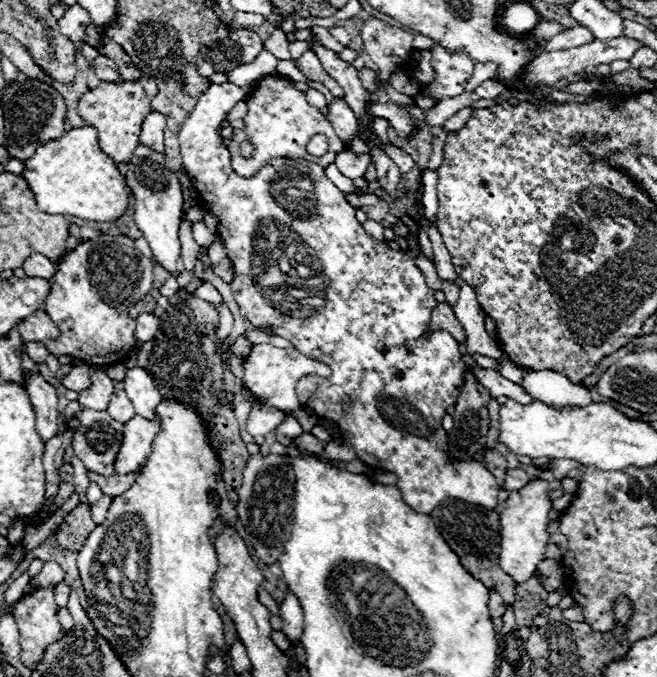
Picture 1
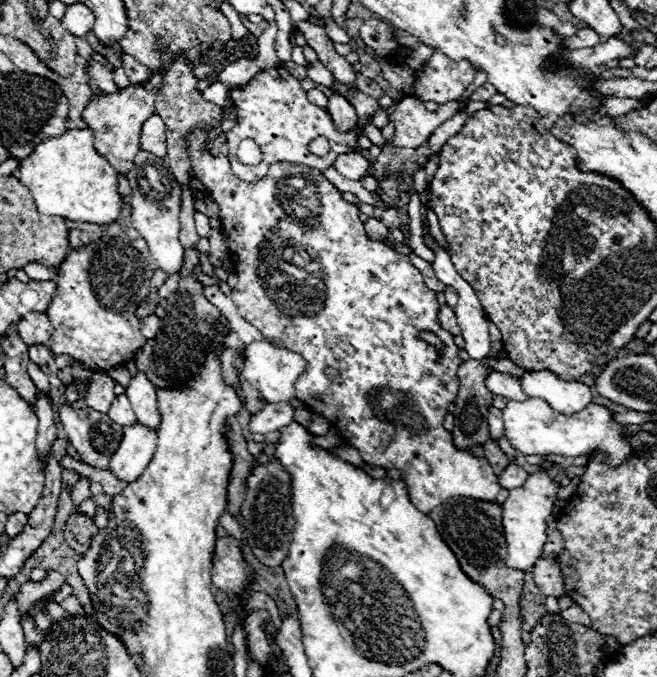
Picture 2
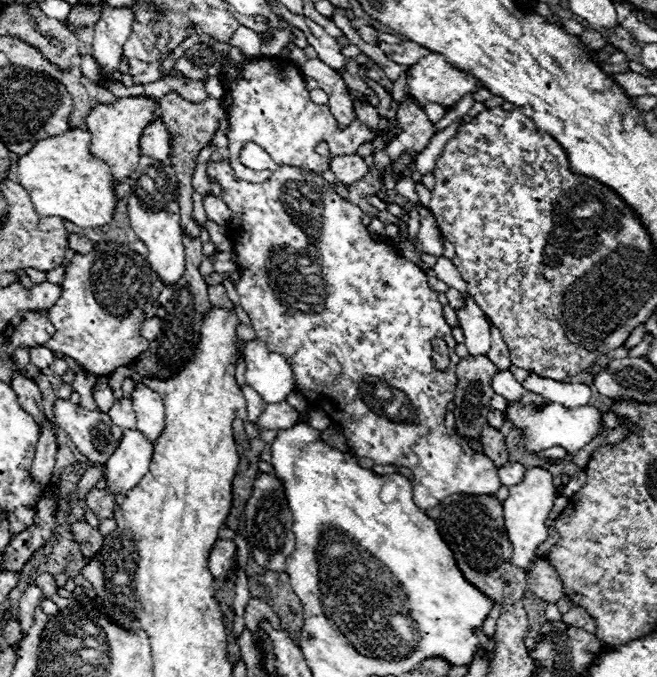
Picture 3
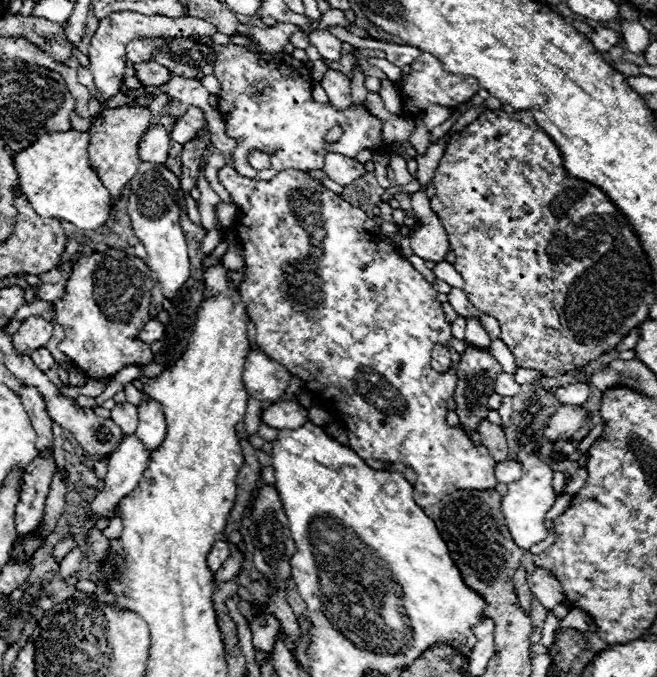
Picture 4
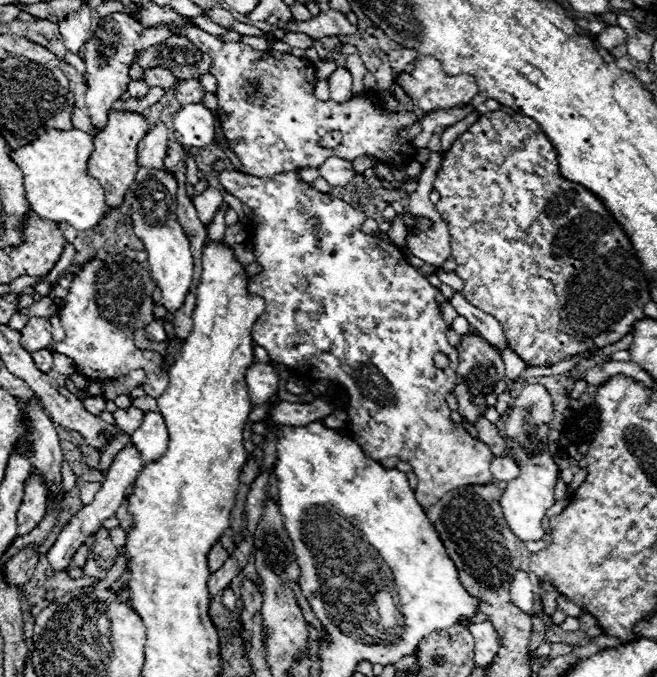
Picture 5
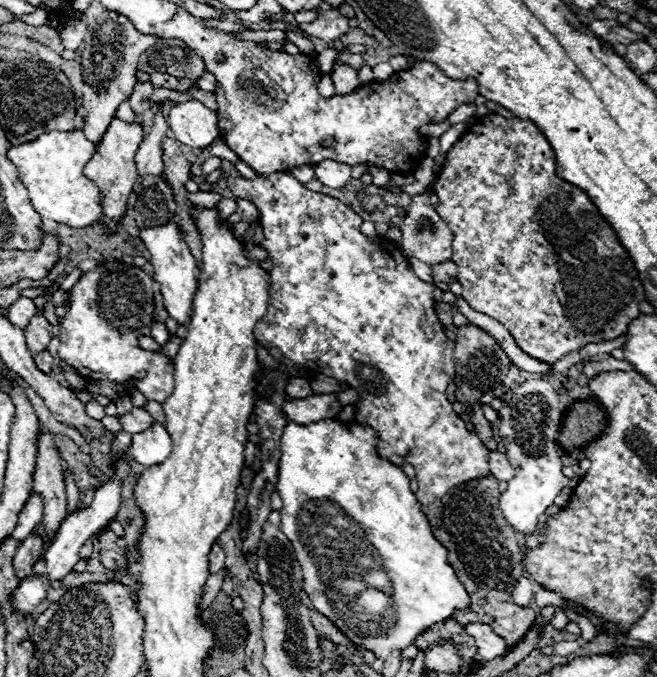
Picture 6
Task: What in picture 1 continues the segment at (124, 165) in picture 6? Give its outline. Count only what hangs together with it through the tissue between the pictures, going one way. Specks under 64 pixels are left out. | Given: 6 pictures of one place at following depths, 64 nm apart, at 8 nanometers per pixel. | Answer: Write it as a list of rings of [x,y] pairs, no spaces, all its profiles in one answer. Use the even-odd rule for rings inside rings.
[[[148,78],[140,80],[128,80],[128,82],[100,82],[96,88],[90,88],[86,94],[82,94],[78,102],[78,114],[90,124],[98,128],[100,148],[106,150],[106,154],[116,162],[130,162],[134,148],[138,146],[140,126],[146,118],[146,114],[152,110],[150,102],[158,94],[156,82]]]

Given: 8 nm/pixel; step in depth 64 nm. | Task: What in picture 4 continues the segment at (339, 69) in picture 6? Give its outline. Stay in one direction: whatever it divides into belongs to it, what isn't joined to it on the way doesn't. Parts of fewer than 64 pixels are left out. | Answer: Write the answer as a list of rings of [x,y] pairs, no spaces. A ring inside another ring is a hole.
[[[328,68],[324,78],[320,80],[320,86],[326,90],[328,102],[336,110],[346,110],[352,104],[350,102],[350,80],[342,72]]]

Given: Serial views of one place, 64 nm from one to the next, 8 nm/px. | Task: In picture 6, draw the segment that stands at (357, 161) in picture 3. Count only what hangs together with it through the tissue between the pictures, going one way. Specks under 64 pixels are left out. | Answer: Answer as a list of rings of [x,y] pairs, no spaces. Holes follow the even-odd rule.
[[[324,160],[318,166],[314,166],[314,172],[316,172],[316,178],[324,186],[330,186],[330,188],[342,188],[352,180],[350,166],[346,166],[342,162],[338,164],[338,162],[332,162],[332,160]]]

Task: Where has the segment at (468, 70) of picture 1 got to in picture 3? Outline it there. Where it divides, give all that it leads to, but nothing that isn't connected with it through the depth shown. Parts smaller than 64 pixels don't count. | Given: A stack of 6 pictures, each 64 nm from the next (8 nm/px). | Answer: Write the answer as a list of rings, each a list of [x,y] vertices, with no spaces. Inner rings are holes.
[[[436,52],[424,56],[408,72],[408,92],[422,106],[428,102],[454,106],[464,94],[472,94],[476,88],[472,74],[450,66],[446,58]]]

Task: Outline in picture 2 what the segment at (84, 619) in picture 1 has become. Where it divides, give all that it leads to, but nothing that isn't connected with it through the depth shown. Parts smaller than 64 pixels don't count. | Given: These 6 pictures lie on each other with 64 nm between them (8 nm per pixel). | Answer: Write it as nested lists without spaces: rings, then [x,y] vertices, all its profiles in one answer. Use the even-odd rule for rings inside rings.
[[[72,595],[71,599],[69,597],[64,599],[59,605],[72,616],[84,613],[84,609],[78,600],[78,597],[75,595]]]

